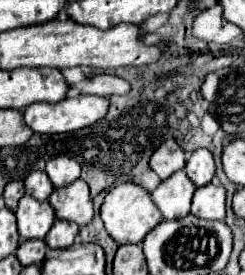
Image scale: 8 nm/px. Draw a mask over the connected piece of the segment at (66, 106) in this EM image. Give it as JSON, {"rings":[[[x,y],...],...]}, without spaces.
{"rings":[[[96,95],[68,97],[58,103],[32,103],[24,109],[24,123],[40,135],[68,133],[100,121],[108,113],[108,99]]]}

